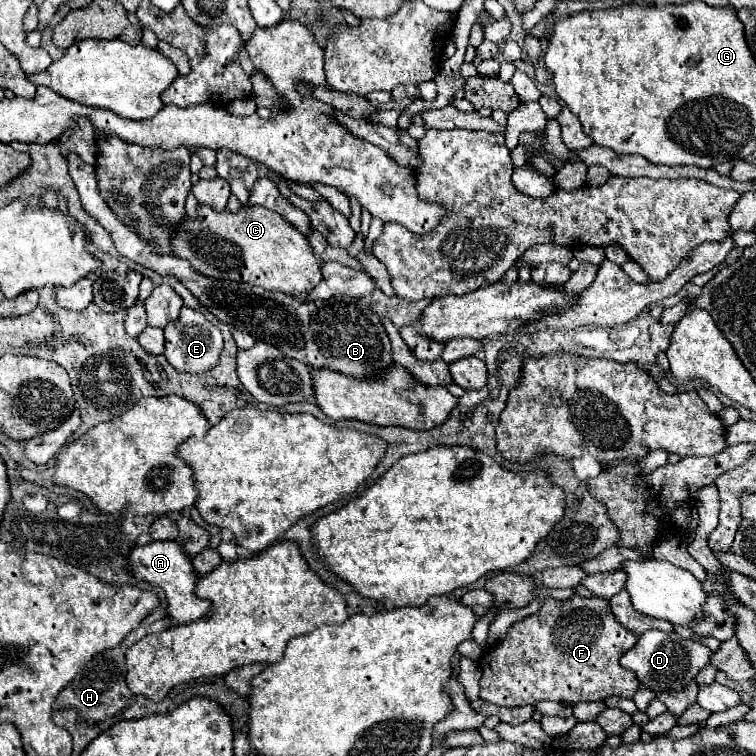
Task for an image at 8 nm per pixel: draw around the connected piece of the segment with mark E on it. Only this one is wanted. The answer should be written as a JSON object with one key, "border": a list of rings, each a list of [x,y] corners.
{"border":[[[183,306],[181,316],[165,326],[165,358],[177,372],[187,374],[203,374],[213,370],[219,364],[219,356],[223,350],[223,336],[217,326],[213,326],[201,312]]]}

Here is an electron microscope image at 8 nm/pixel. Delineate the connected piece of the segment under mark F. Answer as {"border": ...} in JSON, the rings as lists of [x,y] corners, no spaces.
{"border":[[[573,596],[569,600],[545,600],[541,610],[527,616],[525,620],[513,624],[507,632],[507,636],[497,642],[495,646],[489,646],[483,656],[479,658],[481,668],[481,692],[479,698],[487,700],[495,706],[523,706],[533,704],[539,700],[553,700],[553,702],[565,702],[565,704],[579,704],[579,702],[597,702],[605,700],[607,696],[623,696],[633,698],[633,694],[639,690],[637,678],[621,668],[619,658],[637,642],[637,636],[629,630],[625,630],[615,616],[609,610],[609,604],[605,600],[597,598],[581,598]]]}

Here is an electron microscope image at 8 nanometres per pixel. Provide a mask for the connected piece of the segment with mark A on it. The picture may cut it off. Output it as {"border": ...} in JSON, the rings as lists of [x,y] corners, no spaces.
{"border":[[[149,542],[145,546],[135,546],[127,556],[125,568],[129,572],[133,572],[133,576],[137,580],[145,580],[145,582],[161,586],[165,590],[167,618],[171,620],[173,626],[199,620],[209,610],[209,600],[197,600],[197,596],[193,596],[193,588],[197,584],[195,580],[199,576],[193,572],[189,556],[185,556],[185,552],[181,552],[181,548],[177,548],[177,542]]]}

